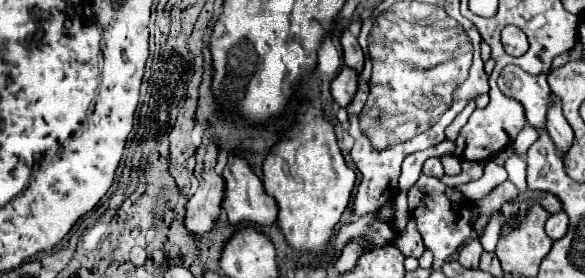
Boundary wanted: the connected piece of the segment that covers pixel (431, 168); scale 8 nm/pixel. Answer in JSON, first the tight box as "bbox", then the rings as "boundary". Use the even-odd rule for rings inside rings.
{"bbox":[423,158,443,178],"boundary":[[[429,158],[429,160],[425,160],[425,164],[423,164],[423,174],[427,174],[427,176],[435,176],[435,178],[441,178],[441,176],[443,176],[441,160],[439,160],[439,158]]]}

